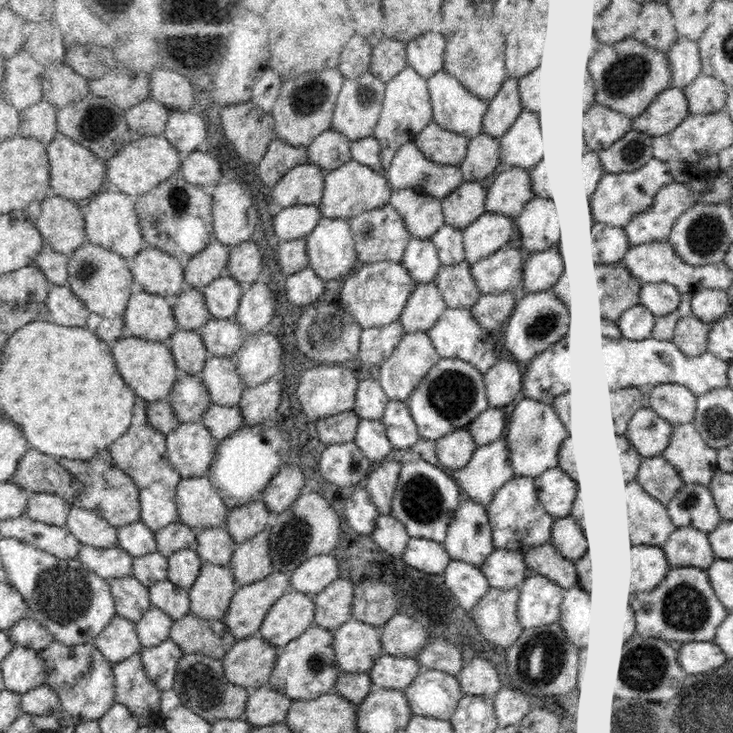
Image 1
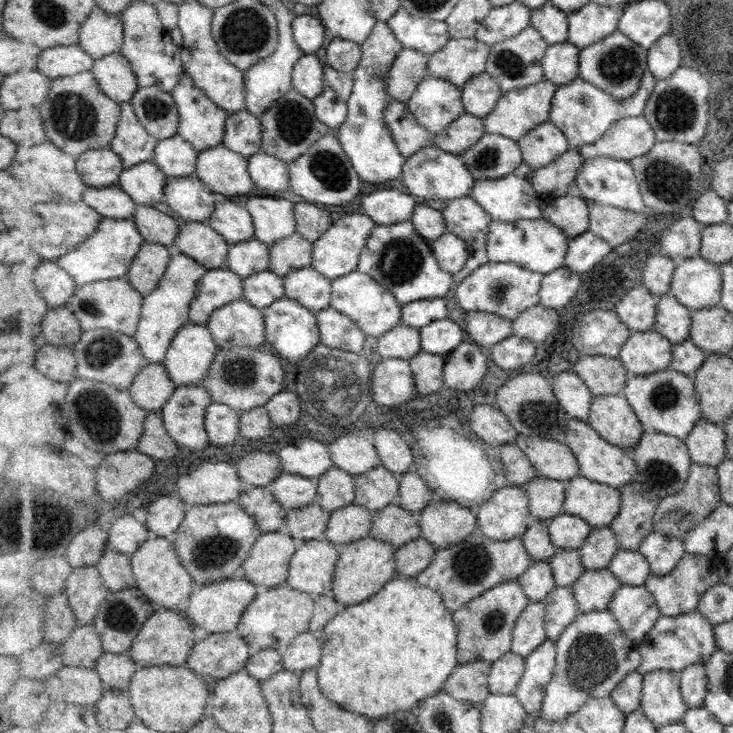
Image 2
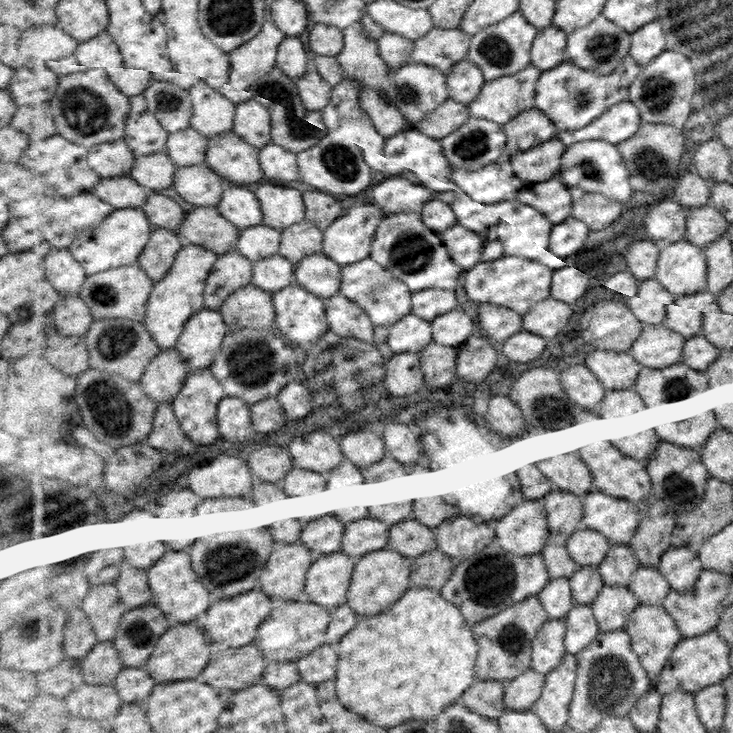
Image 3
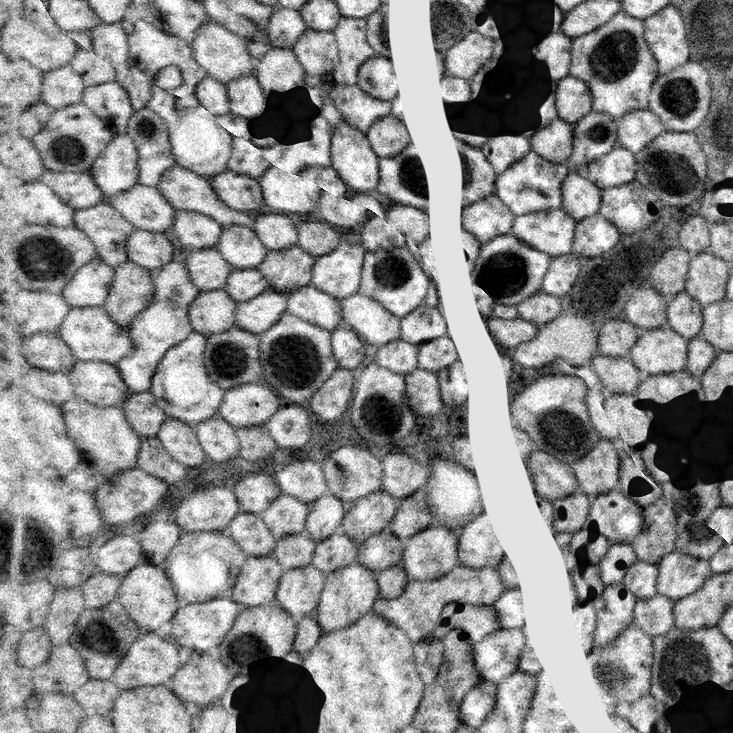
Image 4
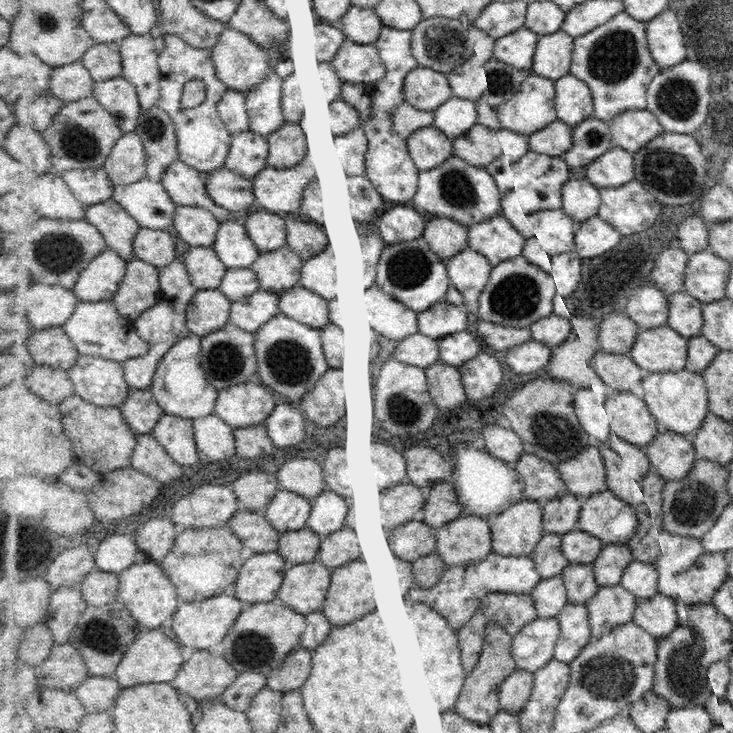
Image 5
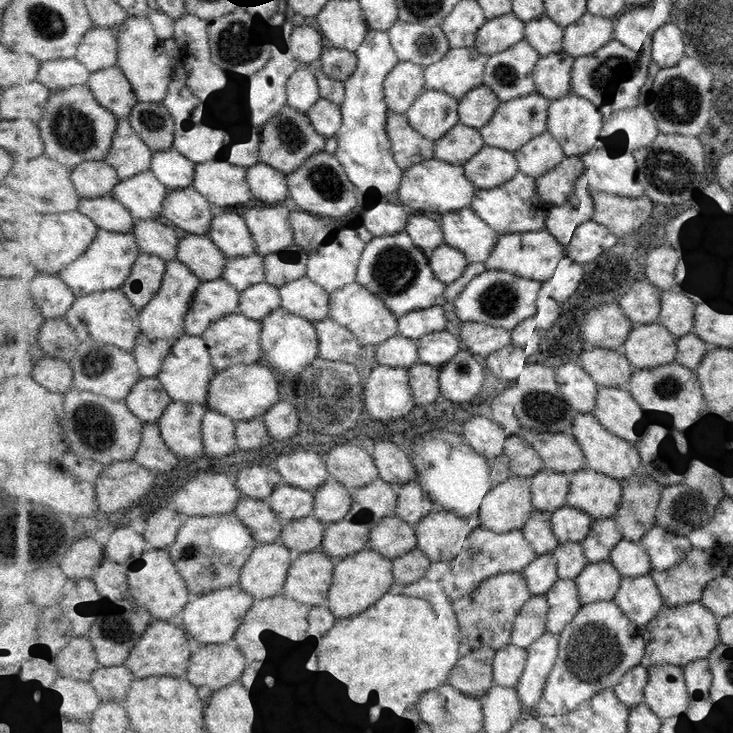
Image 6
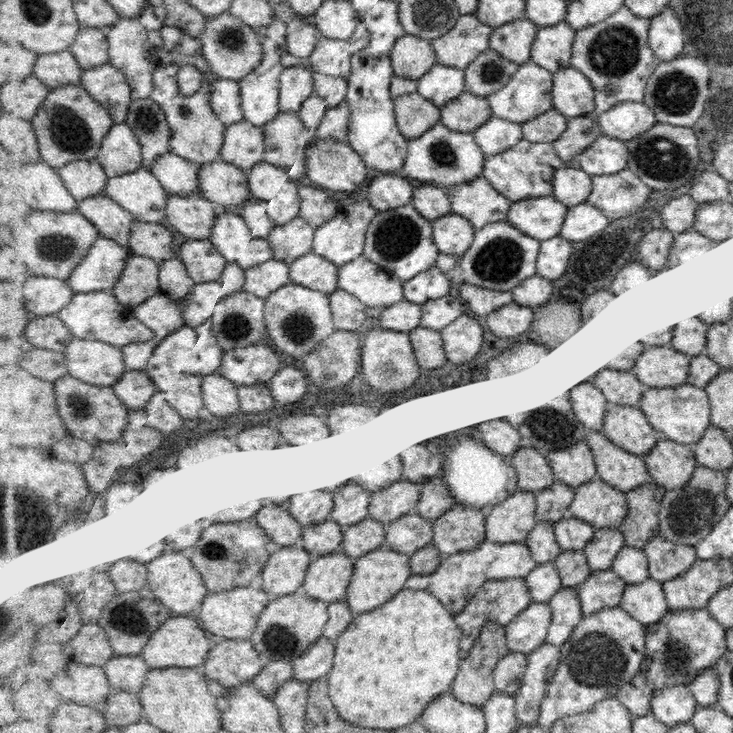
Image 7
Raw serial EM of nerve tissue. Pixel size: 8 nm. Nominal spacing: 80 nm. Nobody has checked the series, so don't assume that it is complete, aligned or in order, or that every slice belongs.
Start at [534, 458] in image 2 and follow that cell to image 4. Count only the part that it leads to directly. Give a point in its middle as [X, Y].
[600, 471]

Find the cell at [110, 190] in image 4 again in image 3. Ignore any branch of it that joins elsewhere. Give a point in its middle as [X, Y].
[144, 133]

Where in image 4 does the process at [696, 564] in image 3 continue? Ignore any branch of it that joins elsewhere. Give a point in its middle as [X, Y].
[680, 575]

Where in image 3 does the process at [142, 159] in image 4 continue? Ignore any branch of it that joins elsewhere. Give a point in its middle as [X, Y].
[173, 105]

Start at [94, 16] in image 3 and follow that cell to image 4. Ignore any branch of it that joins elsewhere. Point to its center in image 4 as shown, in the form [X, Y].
[97, 67]

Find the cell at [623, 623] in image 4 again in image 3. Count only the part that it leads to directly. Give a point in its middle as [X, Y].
[614, 609]

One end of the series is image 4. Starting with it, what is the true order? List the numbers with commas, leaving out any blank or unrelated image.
4, 5, 7, 1, 6, 2, 3

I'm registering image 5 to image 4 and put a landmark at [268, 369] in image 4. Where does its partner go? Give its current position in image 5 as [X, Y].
[262, 370]

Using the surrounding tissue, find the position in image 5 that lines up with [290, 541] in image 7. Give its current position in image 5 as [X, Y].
[266, 546]

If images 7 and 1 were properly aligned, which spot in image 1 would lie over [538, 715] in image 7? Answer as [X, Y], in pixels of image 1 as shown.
[3, 537]

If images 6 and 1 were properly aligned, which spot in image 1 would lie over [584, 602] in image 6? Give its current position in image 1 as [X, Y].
[113, 585]

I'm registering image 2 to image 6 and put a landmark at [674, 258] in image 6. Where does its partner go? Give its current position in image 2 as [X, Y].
[670, 268]

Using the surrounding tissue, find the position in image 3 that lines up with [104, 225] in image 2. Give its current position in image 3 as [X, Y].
[115, 216]

